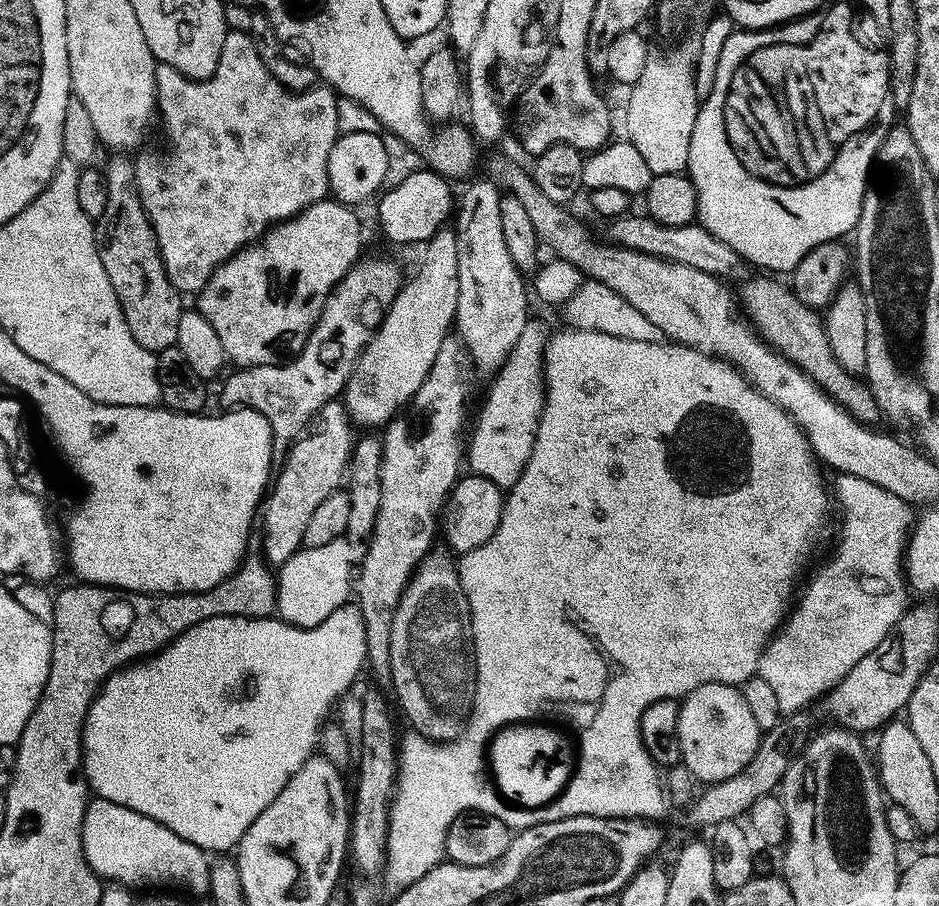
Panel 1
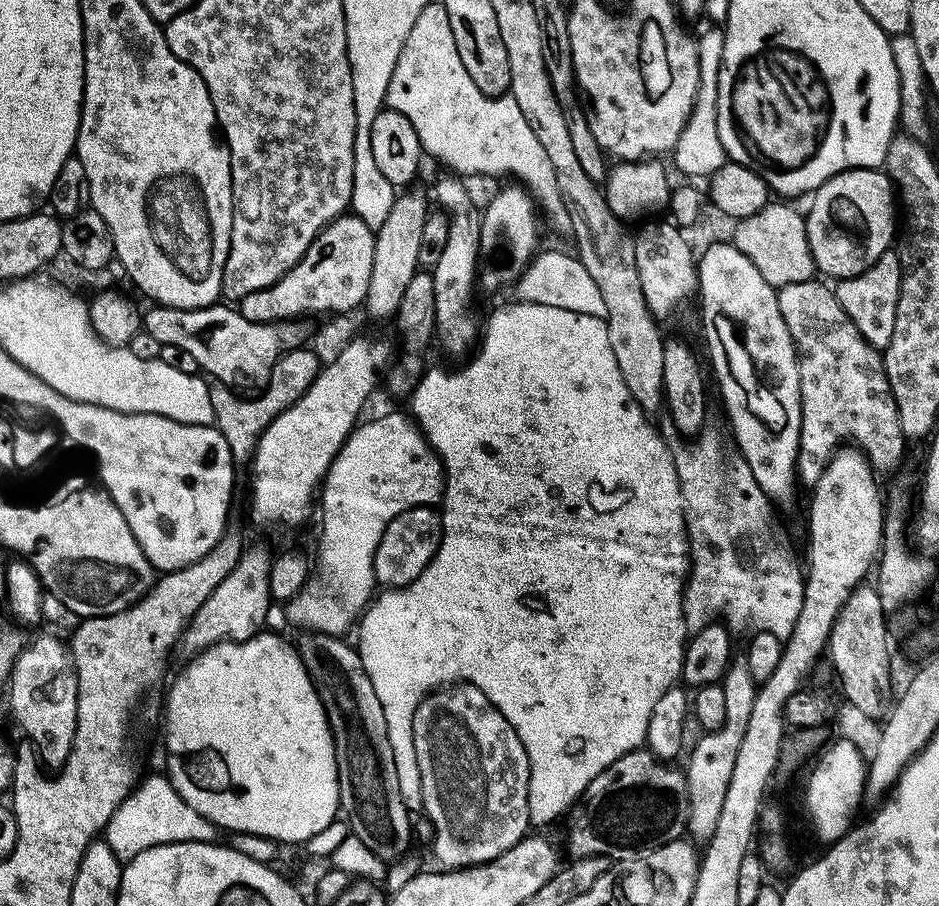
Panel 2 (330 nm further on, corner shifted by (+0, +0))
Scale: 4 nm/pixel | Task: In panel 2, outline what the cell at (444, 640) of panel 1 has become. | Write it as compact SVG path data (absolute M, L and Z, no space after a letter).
M461 682L428 693L414 714L410 739L412 752L416 755L416 772L420 775L420 800L436 831L432 836L432 852L441 869L457 870L489 864L529 835L530 758L514 726L506 722L482 690Z

